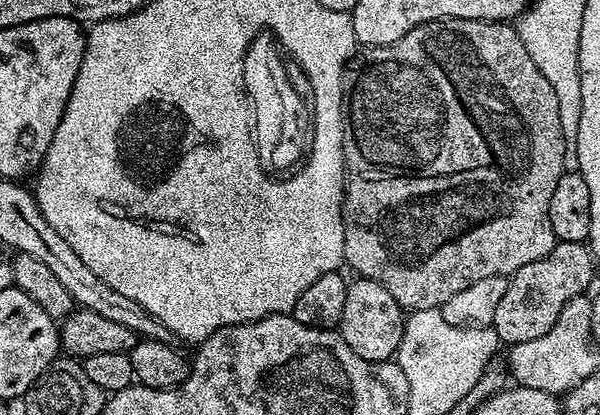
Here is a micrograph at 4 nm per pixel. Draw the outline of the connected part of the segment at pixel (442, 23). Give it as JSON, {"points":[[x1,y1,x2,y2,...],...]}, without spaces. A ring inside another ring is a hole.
{"points":[[441,18,425,22,392,44,368,46,351,57,342,80,342,151,346,157,346,189,342,199,344,262,359,278,367,278,392,292,407,311,441,307,456,292,485,278,515,274,524,264,540,260,555,244,550,205,552,192,564,173,564,132,560,132,560,104,544,72,532,64,517,29,510,22]]}

